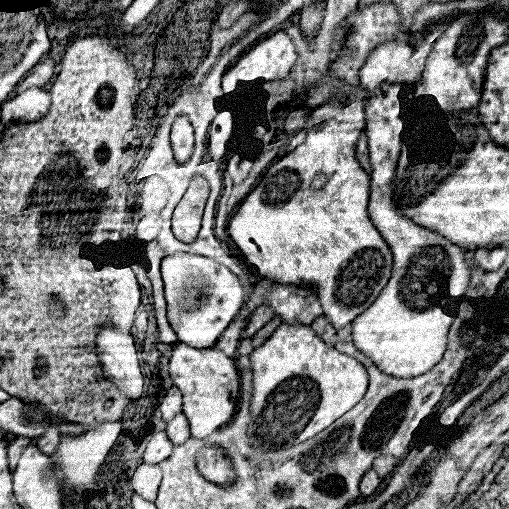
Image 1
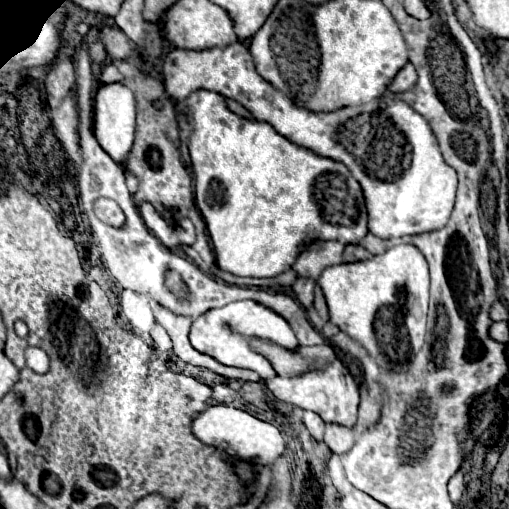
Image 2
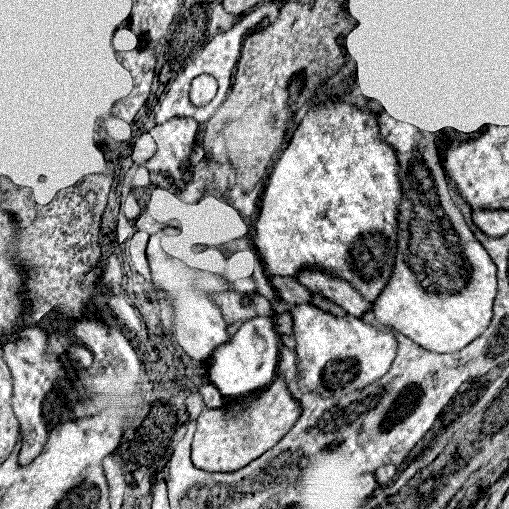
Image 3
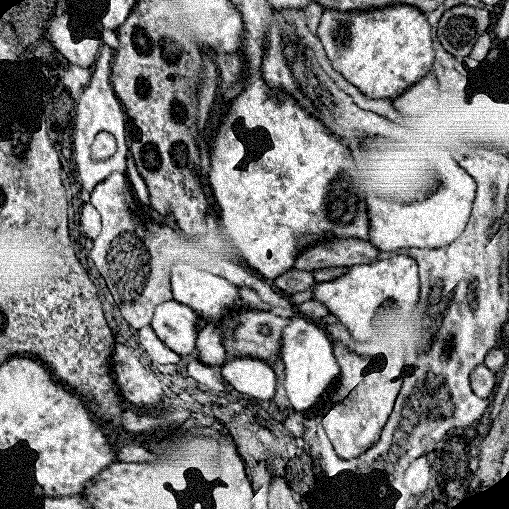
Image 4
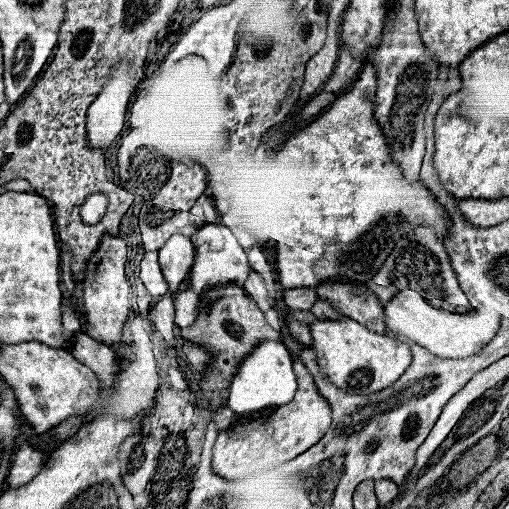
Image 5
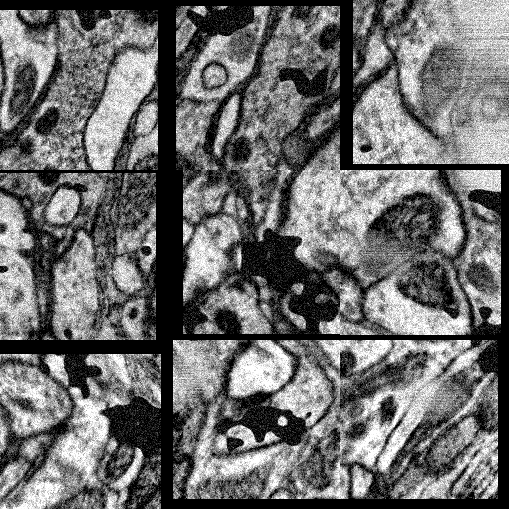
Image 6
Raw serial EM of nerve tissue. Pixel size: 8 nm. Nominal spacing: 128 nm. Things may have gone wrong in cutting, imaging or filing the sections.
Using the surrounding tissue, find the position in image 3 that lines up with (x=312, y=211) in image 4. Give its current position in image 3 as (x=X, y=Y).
(x=347, y=240)

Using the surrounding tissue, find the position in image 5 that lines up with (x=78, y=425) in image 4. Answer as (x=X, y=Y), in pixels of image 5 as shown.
(x=39, y=286)

